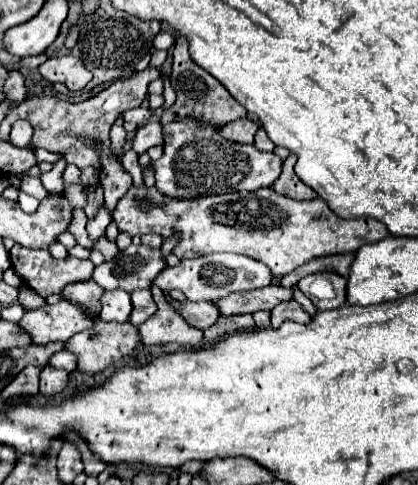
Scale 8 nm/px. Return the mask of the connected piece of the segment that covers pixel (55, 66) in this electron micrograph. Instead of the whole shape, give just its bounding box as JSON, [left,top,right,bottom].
[38,54,92,90]

